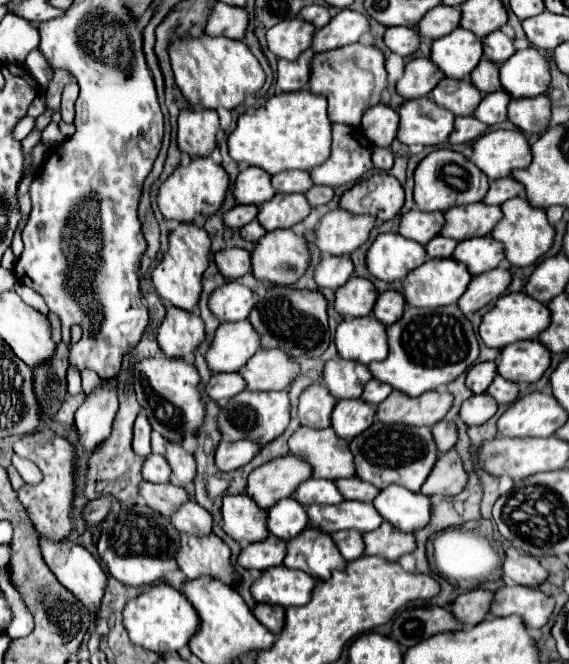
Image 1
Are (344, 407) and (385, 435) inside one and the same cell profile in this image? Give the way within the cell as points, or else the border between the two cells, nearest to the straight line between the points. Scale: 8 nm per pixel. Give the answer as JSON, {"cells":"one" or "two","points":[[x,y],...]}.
{"cells":"two","points":[[350,443],[357,436],[359,436],[361,432],[364,432],[367,428],[369,428],[369,426],[371,426],[371,424],[373,424],[375,420]]}

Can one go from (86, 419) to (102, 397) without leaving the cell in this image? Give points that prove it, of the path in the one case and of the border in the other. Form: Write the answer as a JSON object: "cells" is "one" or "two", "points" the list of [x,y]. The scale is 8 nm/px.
{"cells":"one","points":[[92,408]]}

